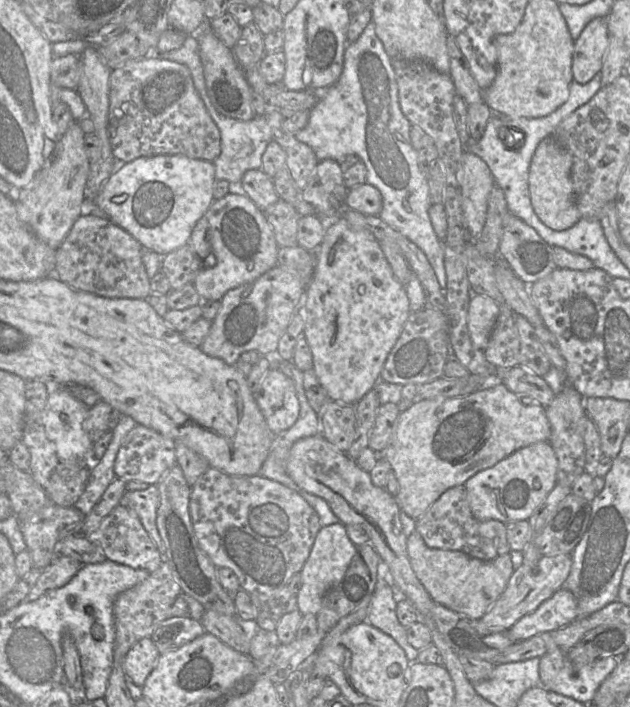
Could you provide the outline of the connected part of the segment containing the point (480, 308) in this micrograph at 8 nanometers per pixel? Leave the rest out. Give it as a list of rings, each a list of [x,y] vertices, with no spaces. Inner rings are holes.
[[[473,294],[468,309],[468,329],[473,345],[484,351],[500,314],[500,305],[491,297]]]

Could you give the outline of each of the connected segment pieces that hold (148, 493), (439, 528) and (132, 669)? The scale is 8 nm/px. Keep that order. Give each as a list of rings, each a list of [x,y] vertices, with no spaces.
[[[149,485],[145,490],[126,490],[120,504],[133,510],[137,514],[144,529],[163,556],[165,546],[156,525],[157,508],[159,504],[159,490],[157,486]]]
[[[464,484],[444,491],[423,515],[416,519],[415,530],[430,548],[459,550],[481,560],[491,560],[511,550],[505,523],[499,520],[480,521],[472,515]]]
[[[144,637],[132,645],[123,661],[124,672],[133,683],[142,687],[160,656],[150,637]]]

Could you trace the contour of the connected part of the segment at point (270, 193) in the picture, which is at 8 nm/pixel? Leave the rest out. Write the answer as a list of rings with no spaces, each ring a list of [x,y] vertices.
[[[262,169],[246,171],[239,189],[262,211],[280,199],[275,190],[273,179],[264,173]]]

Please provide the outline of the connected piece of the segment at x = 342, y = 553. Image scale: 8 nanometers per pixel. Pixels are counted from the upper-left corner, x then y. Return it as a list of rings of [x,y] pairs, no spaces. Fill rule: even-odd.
[[[338,521],[322,526],[312,544],[309,555],[299,571],[301,576],[301,588],[296,594],[297,609],[302,615],[317,614],[320,610],[324,594],[338,584],[353,558],[356,545],[349,539],[345,525]]]

